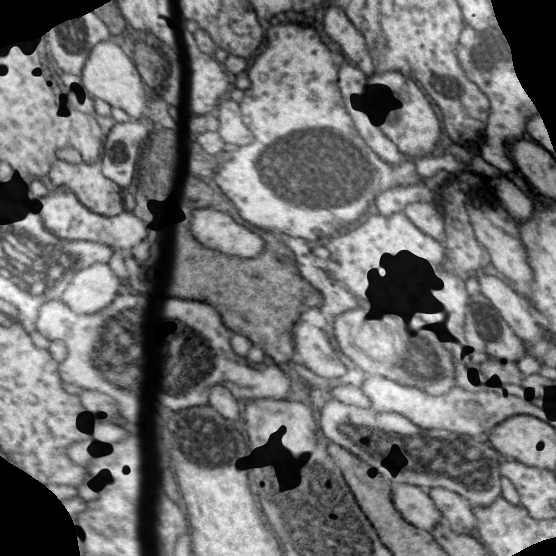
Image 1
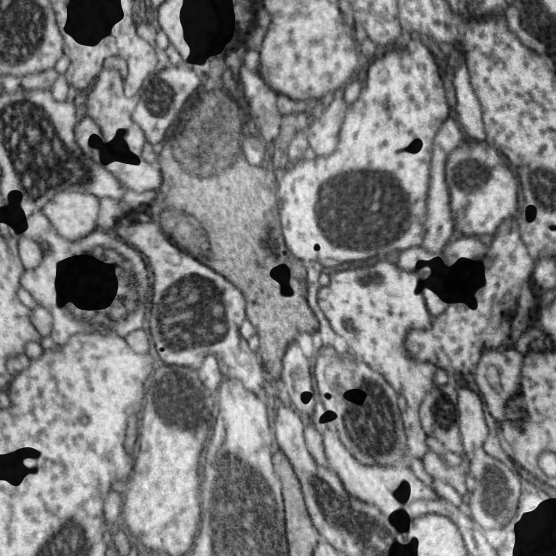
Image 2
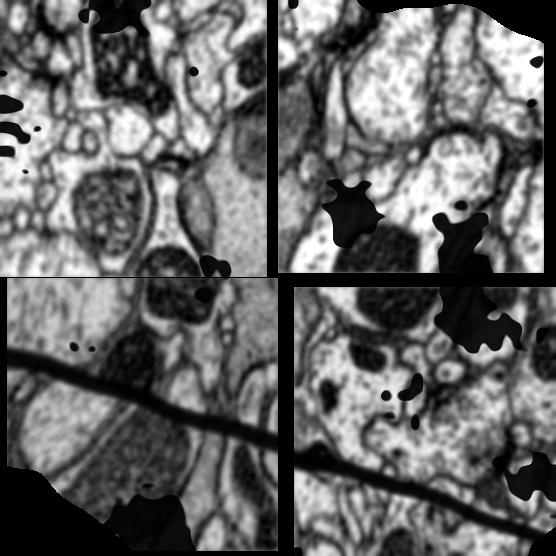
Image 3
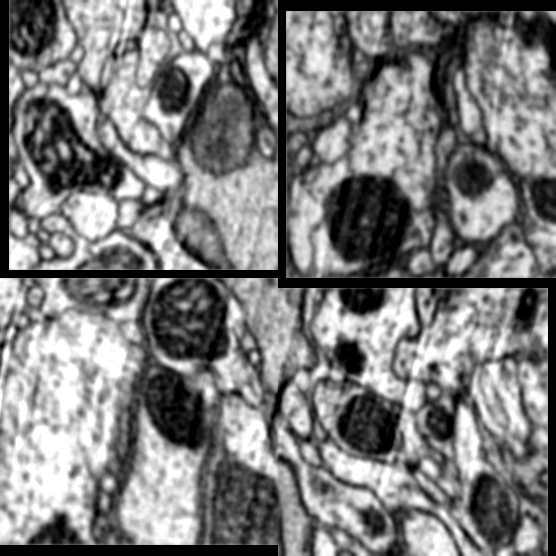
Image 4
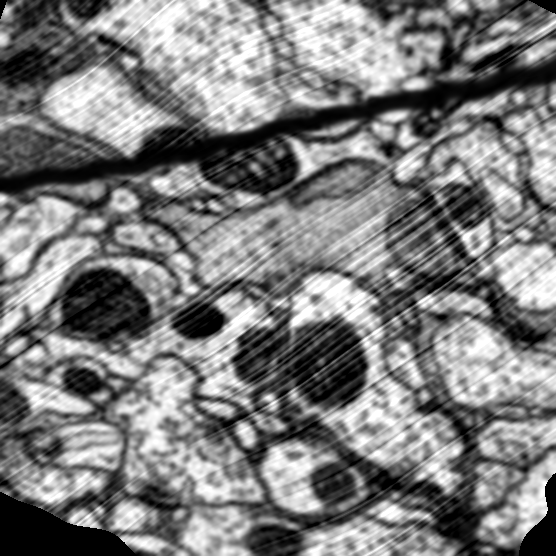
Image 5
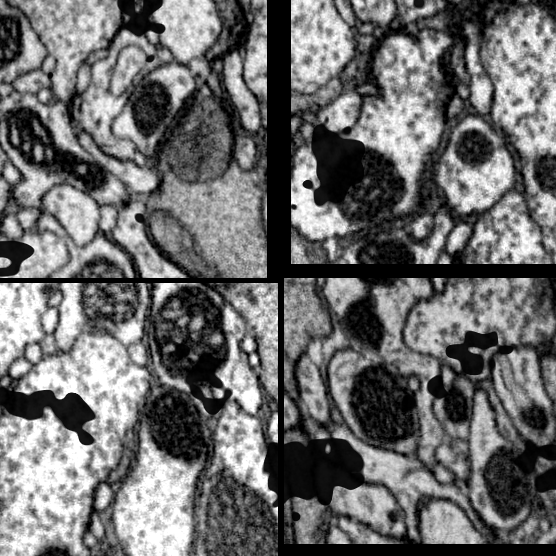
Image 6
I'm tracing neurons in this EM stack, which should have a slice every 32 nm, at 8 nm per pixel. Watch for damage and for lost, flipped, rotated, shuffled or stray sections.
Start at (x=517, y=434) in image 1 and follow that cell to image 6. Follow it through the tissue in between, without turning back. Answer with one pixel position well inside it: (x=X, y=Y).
(x=448, y=532)

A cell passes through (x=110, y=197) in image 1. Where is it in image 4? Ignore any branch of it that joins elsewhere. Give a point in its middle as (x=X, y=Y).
(x=123, y=100)

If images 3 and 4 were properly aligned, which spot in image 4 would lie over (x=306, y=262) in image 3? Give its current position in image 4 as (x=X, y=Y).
(x=305, y=244)

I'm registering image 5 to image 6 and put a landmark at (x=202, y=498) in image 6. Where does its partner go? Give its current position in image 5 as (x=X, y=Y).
(x=98, y=151)

